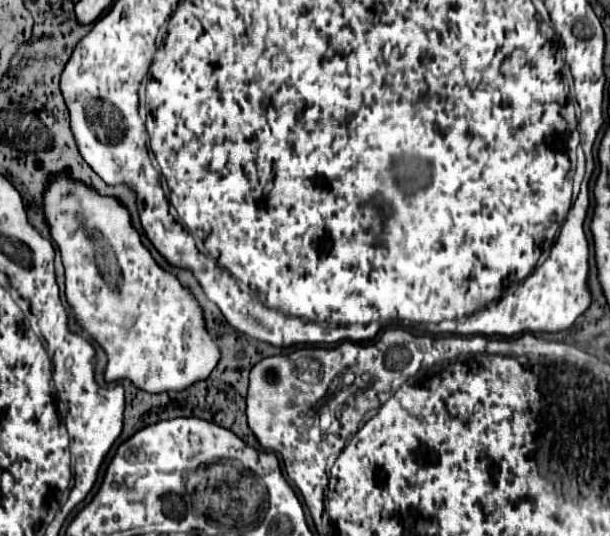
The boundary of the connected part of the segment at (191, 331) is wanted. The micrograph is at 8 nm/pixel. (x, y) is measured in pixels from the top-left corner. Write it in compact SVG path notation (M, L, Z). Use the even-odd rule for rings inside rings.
M56 176L44 198L46 220L66 268L66 298L78 322L108 354L108 366L104 372L106 382L128 378L146 392L170 392L184 390L190 384L208 378L220 360L220 350L206 332L202 310L194 296L154 262L138 232L132 228L128 210L118 204L118 200L100 196L66 176ZM98 240L106 242L100 246L96 244Z

